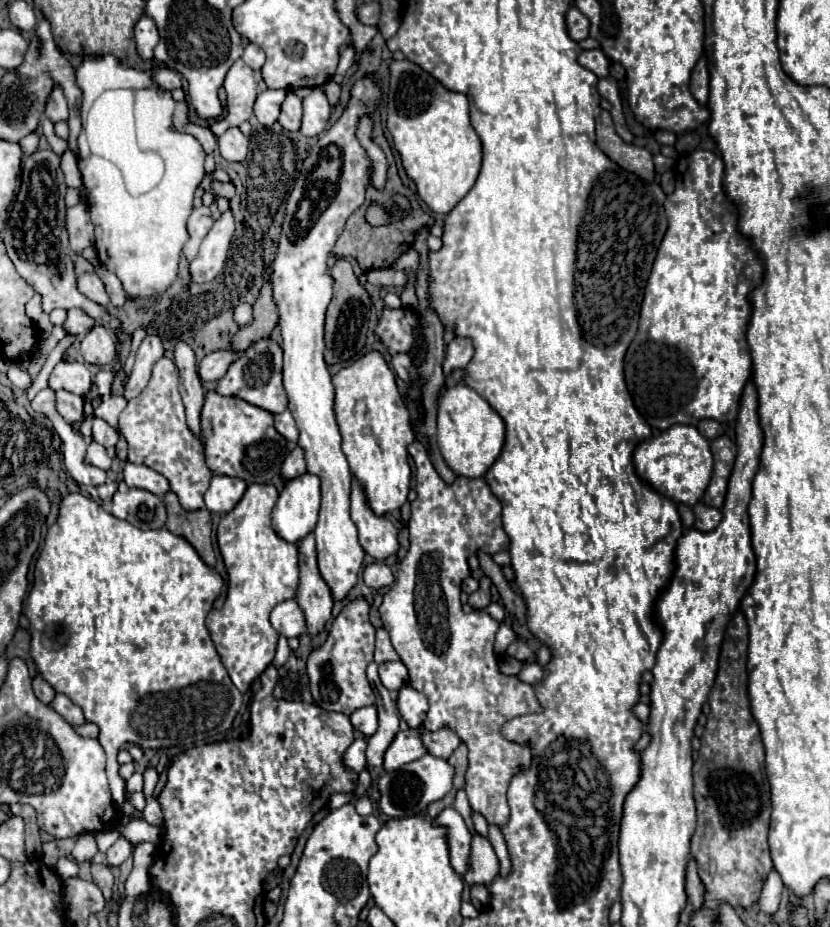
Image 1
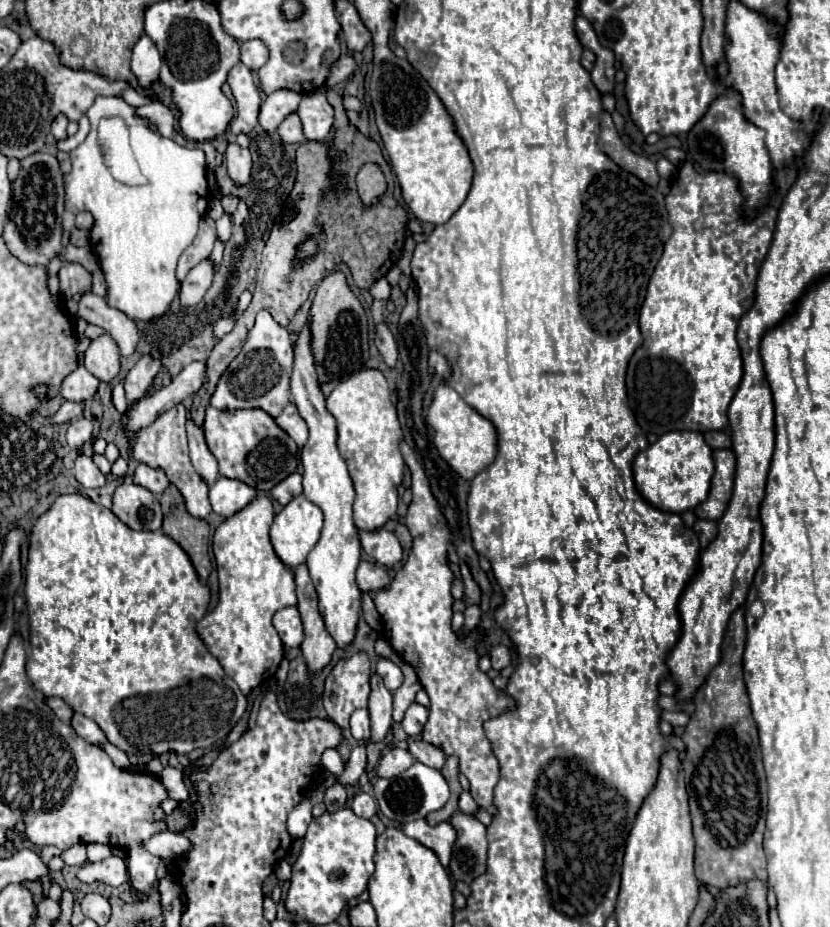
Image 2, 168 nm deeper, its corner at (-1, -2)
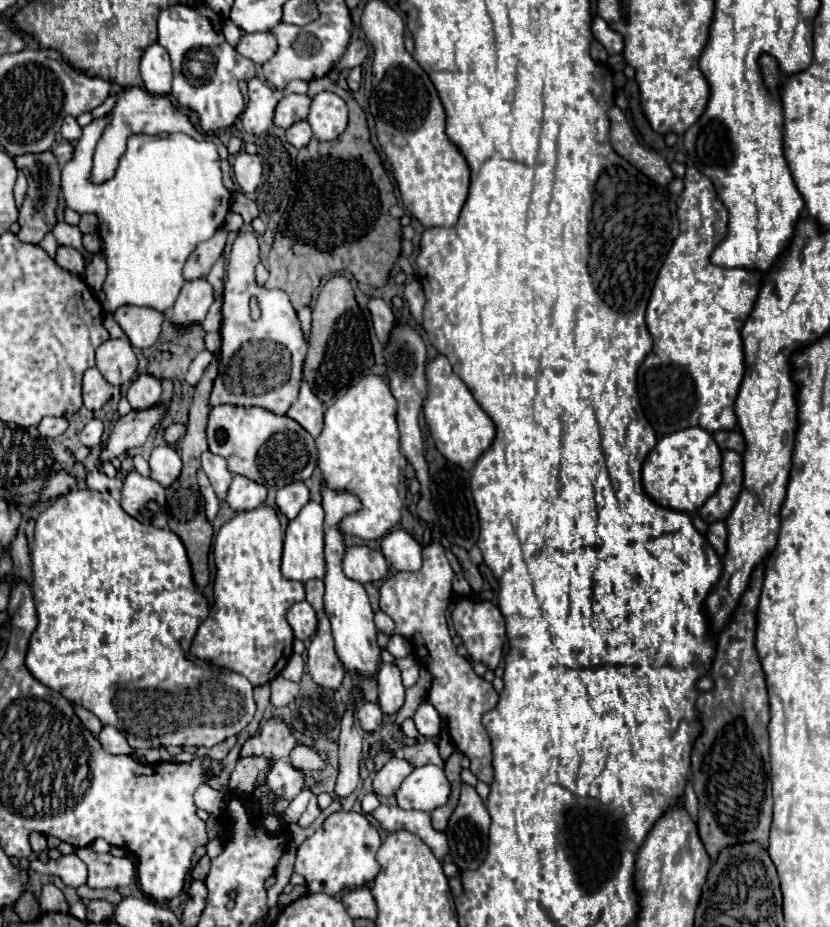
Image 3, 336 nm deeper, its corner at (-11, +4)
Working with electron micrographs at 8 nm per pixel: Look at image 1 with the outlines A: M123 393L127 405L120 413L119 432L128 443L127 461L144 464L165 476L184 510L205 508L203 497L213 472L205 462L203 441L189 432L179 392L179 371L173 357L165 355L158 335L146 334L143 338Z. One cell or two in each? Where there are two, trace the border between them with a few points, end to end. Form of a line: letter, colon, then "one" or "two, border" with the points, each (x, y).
A: two, border (164, 354), (151, 368), (146, 385), (127, 401)

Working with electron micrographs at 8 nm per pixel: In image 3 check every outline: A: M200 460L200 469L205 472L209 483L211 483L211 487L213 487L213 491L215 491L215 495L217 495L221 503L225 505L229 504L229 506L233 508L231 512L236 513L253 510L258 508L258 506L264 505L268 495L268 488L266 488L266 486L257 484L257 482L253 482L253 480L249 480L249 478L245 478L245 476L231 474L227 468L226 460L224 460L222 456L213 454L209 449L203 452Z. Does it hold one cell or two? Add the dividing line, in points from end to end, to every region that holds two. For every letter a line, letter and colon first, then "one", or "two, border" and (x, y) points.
A: two, border (234, 475), (227, 489), (224, 502)

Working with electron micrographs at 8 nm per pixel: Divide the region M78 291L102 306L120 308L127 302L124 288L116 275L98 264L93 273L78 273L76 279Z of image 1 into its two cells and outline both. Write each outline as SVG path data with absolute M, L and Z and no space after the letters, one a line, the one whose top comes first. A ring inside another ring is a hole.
M98 264L94 268L94 273L102 279L104 283L106 294L110 300L110 308L120 308L127 302L127 296L125 295L124 288L116 275L106 270L106 267Z
M89 271L78 273L76 287L78 287L79 292L90 298L93 302L110 307L110 300L108 294L106 294L104 283L96 273L89 273Z

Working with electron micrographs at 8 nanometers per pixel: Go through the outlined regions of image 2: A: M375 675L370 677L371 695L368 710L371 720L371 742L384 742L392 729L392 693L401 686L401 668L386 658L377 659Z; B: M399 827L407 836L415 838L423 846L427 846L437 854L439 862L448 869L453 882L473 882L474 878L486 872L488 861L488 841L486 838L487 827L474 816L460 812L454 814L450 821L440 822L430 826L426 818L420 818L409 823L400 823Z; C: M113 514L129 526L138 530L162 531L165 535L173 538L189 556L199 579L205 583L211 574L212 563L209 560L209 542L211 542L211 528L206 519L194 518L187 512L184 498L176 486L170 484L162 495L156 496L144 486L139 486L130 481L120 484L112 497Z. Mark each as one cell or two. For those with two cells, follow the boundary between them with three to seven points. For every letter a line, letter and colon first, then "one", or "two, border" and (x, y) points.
A: two, border (377, 673), (383, 684), (392, 692)
B: two, border (450, 821), (456, 831), (456, 839), (452, 845), (452, 855), (448, 868)
C: two, border (159, 496), (161, 513), (162, 530)

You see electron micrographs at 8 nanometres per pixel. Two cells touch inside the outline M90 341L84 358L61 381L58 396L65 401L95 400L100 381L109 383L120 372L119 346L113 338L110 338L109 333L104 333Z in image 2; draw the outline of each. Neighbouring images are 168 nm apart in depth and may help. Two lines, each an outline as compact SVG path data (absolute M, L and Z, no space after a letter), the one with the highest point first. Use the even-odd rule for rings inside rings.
M104 333L90 341L89 348L80 361L95 378L109 383L120 372L119 346L113 341L113 338L110 338L109 333Z
M81 361L78 362L68 376L61 381L58 396L65 401L74 402L95 400L97 388L100 385L99 379L95 378Z

